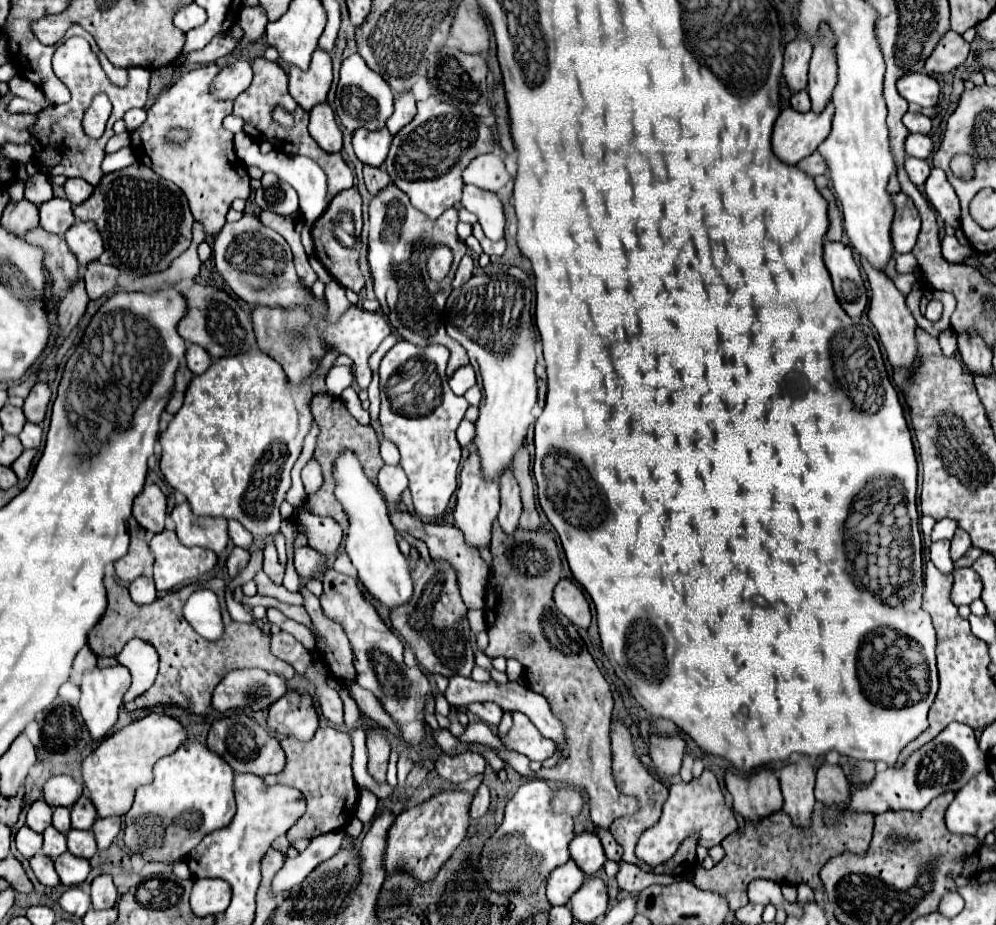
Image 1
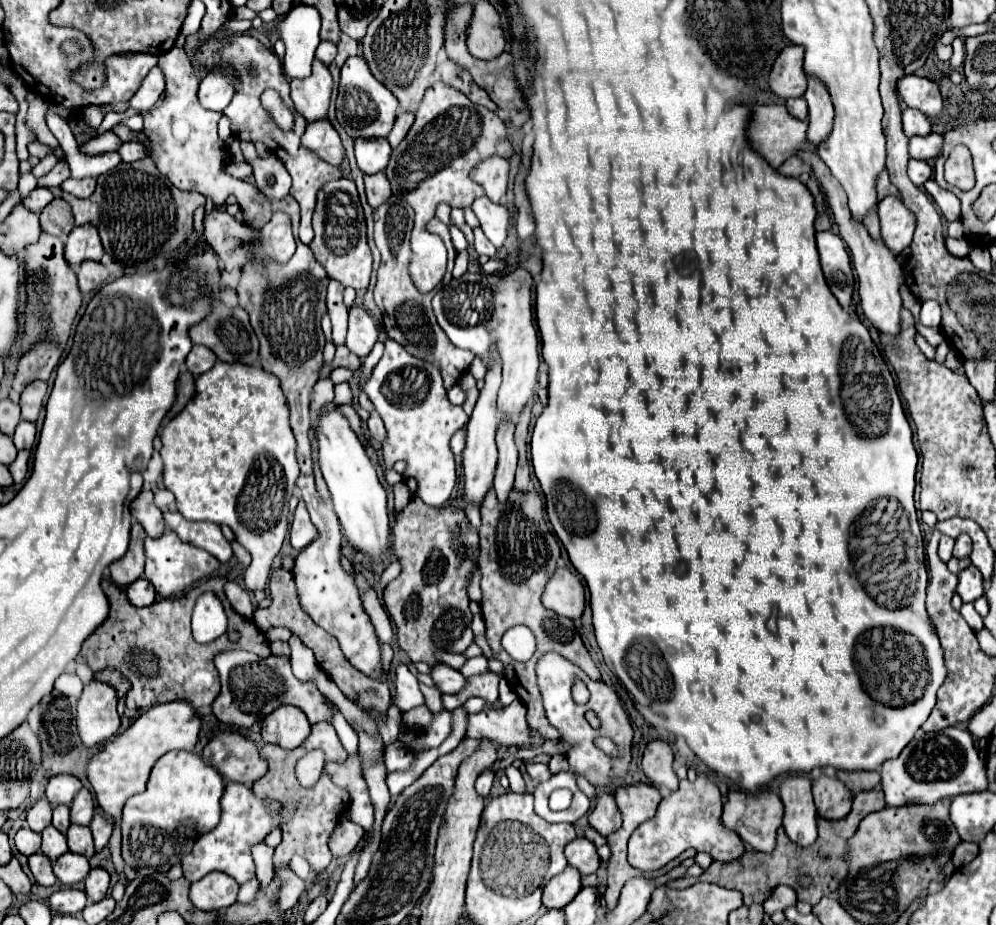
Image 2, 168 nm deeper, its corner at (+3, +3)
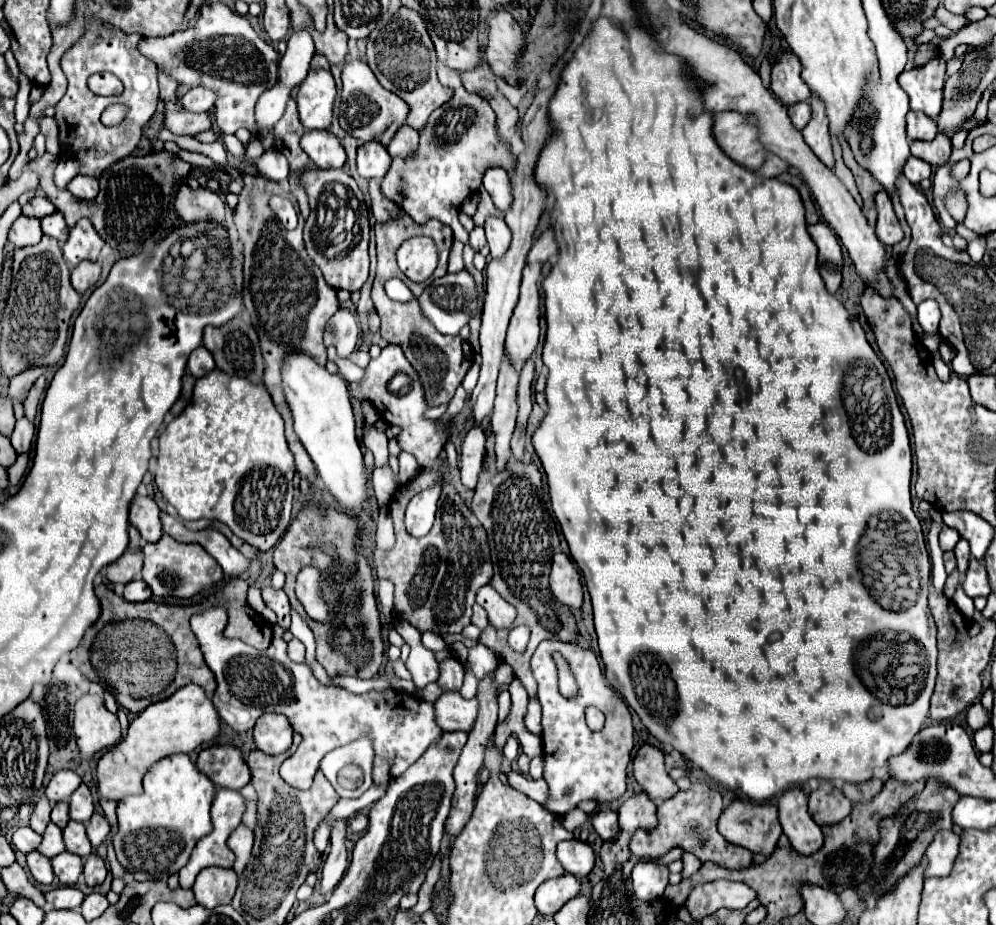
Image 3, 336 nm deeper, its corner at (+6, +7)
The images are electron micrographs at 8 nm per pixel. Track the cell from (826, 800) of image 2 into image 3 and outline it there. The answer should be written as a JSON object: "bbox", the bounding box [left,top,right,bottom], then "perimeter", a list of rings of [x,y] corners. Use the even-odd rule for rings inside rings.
{"bbox":[810,781,852,825],"perimeter":[[[820,781],[818,789],[810,793],[810,815],[818,825],[840,823],[852,809],[852,801],[830,781]]]}

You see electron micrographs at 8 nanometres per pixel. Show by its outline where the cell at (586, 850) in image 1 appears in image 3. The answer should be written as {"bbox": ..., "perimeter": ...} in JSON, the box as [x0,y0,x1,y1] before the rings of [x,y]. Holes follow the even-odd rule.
{"bbox":[558,839,594,877],"perimeter":[[[572,839],[572,841],[562,841],[558,845],[558,861],[562,863],[562,867],[576,875],[576,877],[584,877],[592,871],[594,867],[594,851],[588,843]]]}

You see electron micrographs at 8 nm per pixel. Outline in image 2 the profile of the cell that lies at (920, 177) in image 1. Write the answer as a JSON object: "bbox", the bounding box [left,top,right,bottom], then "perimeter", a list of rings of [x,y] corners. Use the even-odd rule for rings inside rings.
{"bbox":[909,159,933,187],"perimeter":[[[909,159],[909,177],[917,187],[923,187],[923,183],[931,179],[931,175],[933,175],[933,169],[925,161]]]}

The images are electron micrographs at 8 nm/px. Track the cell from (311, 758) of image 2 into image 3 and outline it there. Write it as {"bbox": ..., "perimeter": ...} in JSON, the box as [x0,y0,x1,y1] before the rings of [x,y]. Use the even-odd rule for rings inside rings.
{"bbox":[190,605,444,789],"perimeter":[[[214,605],[190,619],[190,627],[200,643],[204,659],[216,675],[218,687],[212,703],[220,719],[224,719],[236,733],[250,731],[256,719],[264,713],[282,713],[288,717],[292,729],[304,739],[296,753],[280,767],[280,775],[288,785],[308,789],[320,759],[328,751],[342,747],[360,735],[370,735],[374,739],[374,783],[386,783],[390,777],[402,775],[432,743],[440,741],[444,731],[436,723],[434,703],[416,701],[416,697],[398,691],[354,695],[340,687],[324,687],[316,681],[308,665],[294,663],[288,657],[286,641],[282,637],[274,637],[270,647],[260,651],[240,639],[226,639],[220,631],[220,627],[226,625],[226,619],[228,615],[222,605]]]}

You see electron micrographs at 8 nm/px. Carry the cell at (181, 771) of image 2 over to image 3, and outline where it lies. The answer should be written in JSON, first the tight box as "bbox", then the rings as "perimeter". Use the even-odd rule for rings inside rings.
{"bbox":[114,753,214,881],"perimeter":[[[186,753],[168,755],[156,761],[144,775],[144,793],[124,797],[118,803],[114,849],[120,865],[132,873],[136,881],[166,881],[172,873],[178,873],[178,869],[186,865],[196,841],[212,831],[210,805],[214,793],[214,783],[198,771]]]}

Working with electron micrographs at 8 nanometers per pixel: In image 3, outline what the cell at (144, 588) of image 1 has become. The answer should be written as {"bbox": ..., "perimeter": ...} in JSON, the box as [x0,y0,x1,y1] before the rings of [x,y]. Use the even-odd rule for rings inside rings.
{"bbox":[124,581,150,603],"perimeter":[[[130,581],[124,589],[124,599],[132,601],[132,603],[140,603],[140,601],[148,601],[150,599],[150,589],[144,581]]]}

